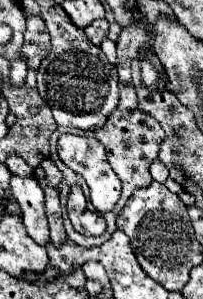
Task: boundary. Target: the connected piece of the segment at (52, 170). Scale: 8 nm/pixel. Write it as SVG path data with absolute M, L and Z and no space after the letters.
M45 159L45 161L41 163L41 167L43 167L43 171L45 171L45 181L47 181L47 185L53 187L55 191L59 191L59 189L61 189L61 183L63 183L63 173L59 171L59 167L57 167L51 159Z

